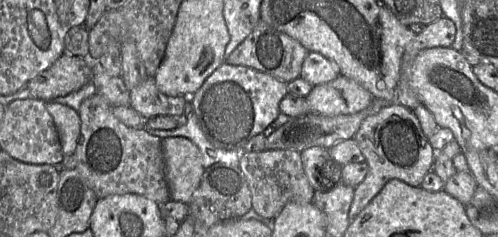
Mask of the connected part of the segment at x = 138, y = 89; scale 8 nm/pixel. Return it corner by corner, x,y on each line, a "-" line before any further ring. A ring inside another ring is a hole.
152,77
130,90
130,107
145,120
158,115
181,117
185,104
184,96
162,93

